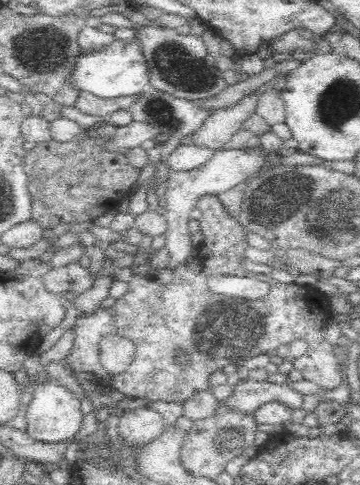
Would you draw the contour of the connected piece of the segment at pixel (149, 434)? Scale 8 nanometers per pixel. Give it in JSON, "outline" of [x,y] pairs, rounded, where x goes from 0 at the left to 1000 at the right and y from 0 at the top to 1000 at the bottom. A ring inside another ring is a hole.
{"outline":[[[414,833],[331,852],[328,891],[369,913],[408,909],[414,915],[433,907],[458,880],[458,860]]]}

